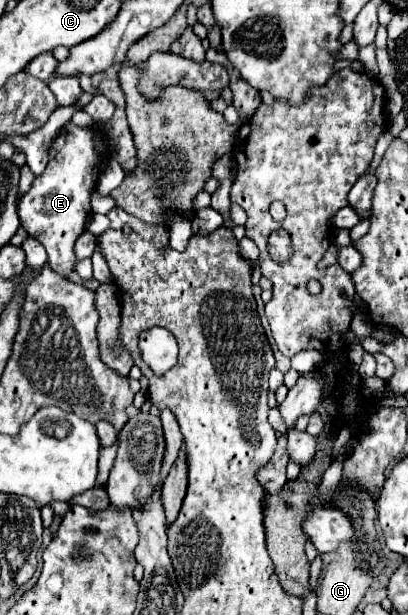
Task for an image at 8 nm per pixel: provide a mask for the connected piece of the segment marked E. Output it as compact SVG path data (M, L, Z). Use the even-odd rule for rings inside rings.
M68 121L51 143L45 173L33 181L29 193L19 201L19 219L23 229L47 249L49 267L65 279L77 263L73 245L85 231L85 221L91 213L89 197L97 185L103 163L105 157L95 151L91 127L80 127Z

